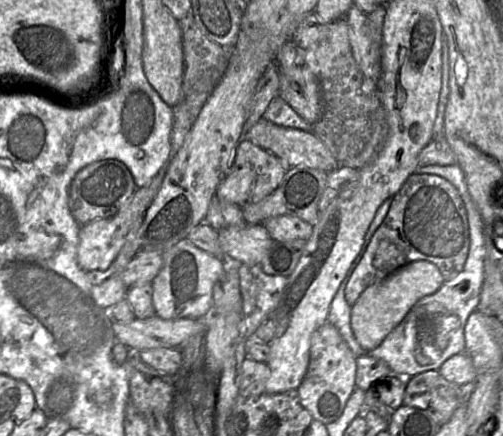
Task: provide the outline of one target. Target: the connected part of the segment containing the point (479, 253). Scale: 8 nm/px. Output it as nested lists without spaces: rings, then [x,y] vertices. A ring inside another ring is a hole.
[[[427,165],[418,167],[416,173],[440,176],[457,189],[467,211],[470,246],[463,270],[454,279],[444,282],[434,294],[420,299],[383,342],[367,353],[370,357],[383,356],[392,373],[404,378],[438,370],[447,359],[465,351],[465,326],[479,304],[486,258],[484,224],[469,194],[461,168],[458,165]],[[462,283],[467,284],[464,291],[460,291]]]

